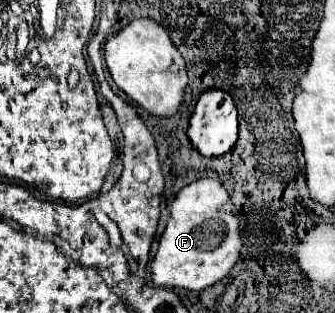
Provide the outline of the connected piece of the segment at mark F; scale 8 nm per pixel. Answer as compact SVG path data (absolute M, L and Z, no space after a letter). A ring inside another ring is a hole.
M199 178L181 188L171 204L171 218L159 238L157 254L149 266L151 282L161 288L203 290L229 274L239 260L239 216L229 214L223 206L229 194L219 180Z

